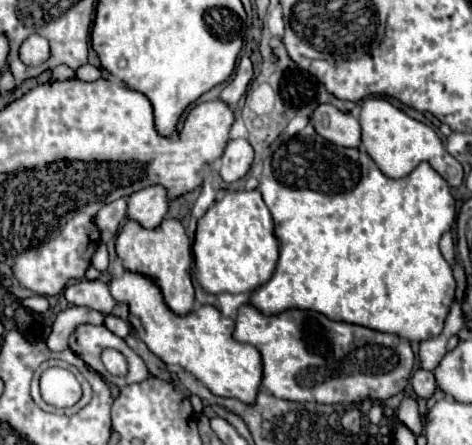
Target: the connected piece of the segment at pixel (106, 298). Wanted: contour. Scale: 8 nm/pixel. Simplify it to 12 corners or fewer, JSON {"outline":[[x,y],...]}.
{"outline":[[76,281],[64,289],[72,305],[128,319],[104,281]]}

